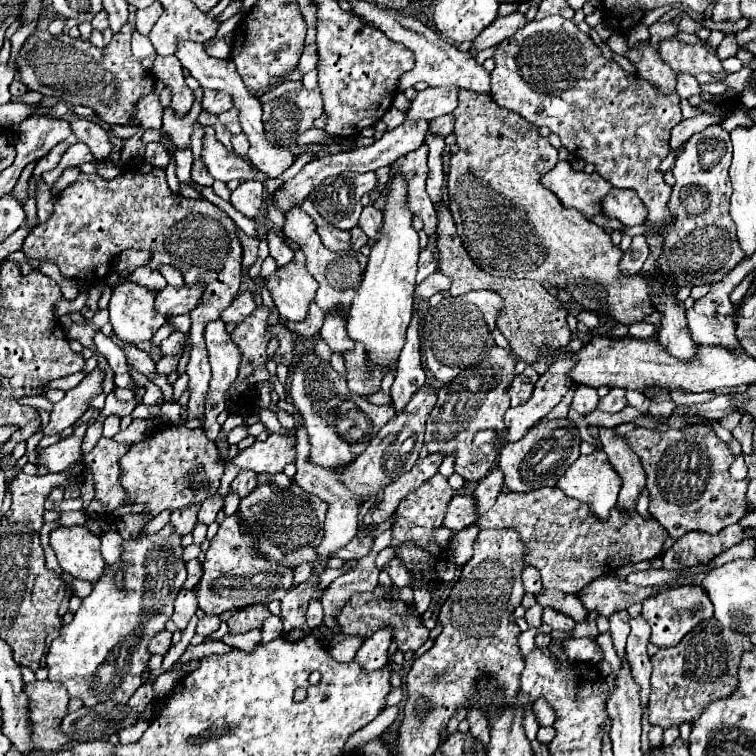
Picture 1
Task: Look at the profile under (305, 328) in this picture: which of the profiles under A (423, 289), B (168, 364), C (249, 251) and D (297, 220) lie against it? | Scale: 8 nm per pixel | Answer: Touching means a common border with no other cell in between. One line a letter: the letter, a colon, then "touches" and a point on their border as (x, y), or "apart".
A: apart
B: apart
C: apart
D: touches (318, 306)

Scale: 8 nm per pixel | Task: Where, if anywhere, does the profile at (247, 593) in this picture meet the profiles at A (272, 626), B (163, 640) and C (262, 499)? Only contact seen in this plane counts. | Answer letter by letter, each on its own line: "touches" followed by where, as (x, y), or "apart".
A: apart
B: apart
C: touches (257, 549)

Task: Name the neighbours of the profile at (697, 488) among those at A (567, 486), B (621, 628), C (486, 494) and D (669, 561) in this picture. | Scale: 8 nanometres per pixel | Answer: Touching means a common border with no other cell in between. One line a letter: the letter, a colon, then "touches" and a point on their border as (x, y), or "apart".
A: apart
B: apart
C: apart
D: touches (706, 532)

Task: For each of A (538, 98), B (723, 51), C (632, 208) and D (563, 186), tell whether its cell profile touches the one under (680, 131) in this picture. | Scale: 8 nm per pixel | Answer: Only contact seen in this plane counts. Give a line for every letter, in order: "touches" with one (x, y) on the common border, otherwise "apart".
A: touches (670, 134)
B: apart
C: apart
D: apart

